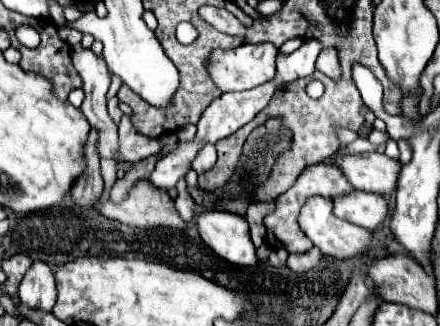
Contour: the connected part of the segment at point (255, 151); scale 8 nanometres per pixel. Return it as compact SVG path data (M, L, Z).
M279 117L269 119L267 123L255 127L249 133L249 137L245 139L243 155L237 163L235 173L227 181L227 185L221 187L221 189L215 189L215 191L201 191L199 187L193 187L193 189L189 189L191 197L195 199L195 203L205 205L205 209L221 209L221 211L229 211L229 213L237 213L237 215L245 217L247 207L251 203L257 203L257 189L269 179L269 175L273 171L273 165L275 165L275 159L291 147L291 141L293 141L291 135L293 133L283 125L283 121Z

